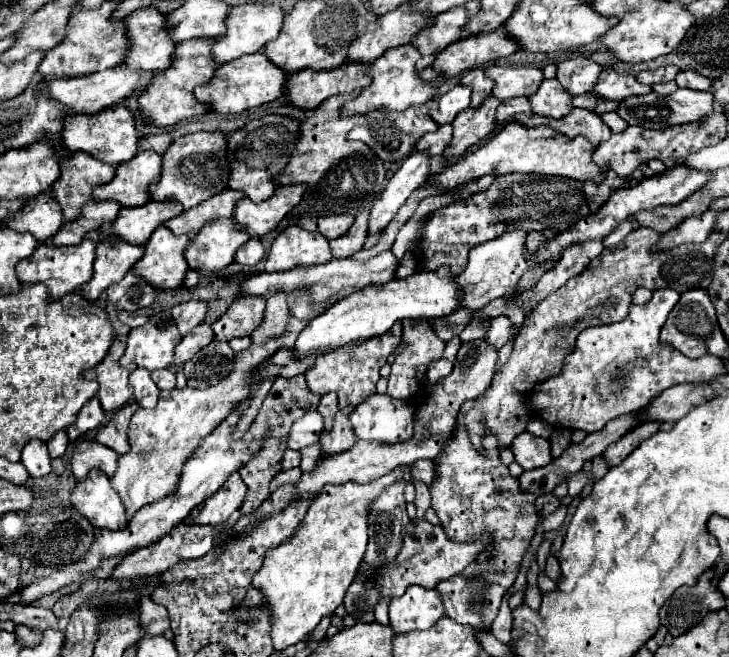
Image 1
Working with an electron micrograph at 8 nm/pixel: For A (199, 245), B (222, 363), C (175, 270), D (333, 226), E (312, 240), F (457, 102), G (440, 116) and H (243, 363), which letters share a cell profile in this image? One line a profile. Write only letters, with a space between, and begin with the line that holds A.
A
B
C
D
E
F G
H

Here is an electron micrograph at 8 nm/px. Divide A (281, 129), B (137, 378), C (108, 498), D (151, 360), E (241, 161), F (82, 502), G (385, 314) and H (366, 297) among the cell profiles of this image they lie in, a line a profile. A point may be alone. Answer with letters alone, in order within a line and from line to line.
A E
B
C F
D
G H

